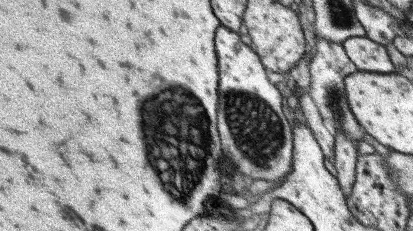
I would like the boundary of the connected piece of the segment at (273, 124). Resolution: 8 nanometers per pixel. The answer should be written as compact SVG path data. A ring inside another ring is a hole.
M222 25L218 28L217 52L219 52L219 72L221 104L219 104L219 132L223 138L225 154L239 166L241 172L253 179L281 182L293 168L293 131L285 112L283 116L273 114L263 108L283 106L283 96L275 84L269 82L262 57L253 47L241 42L241 36L234 30ZM251 136L251 148L249 148Z

